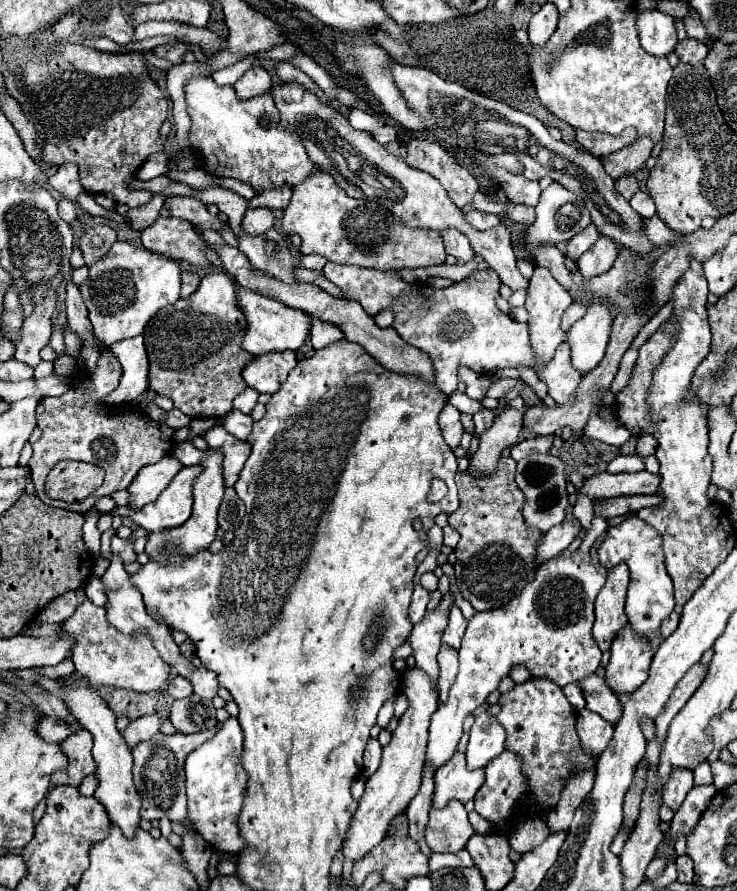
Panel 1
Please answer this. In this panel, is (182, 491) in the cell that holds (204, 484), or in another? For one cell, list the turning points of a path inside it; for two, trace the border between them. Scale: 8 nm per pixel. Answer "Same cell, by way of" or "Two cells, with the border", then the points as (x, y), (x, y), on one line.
Two cells, with the border (169, 529), (182, 526), (191, 516), (193, 510), (193, 483), (200, 475), (200, 472), (202, 472), (202, 467), (199, 465)

